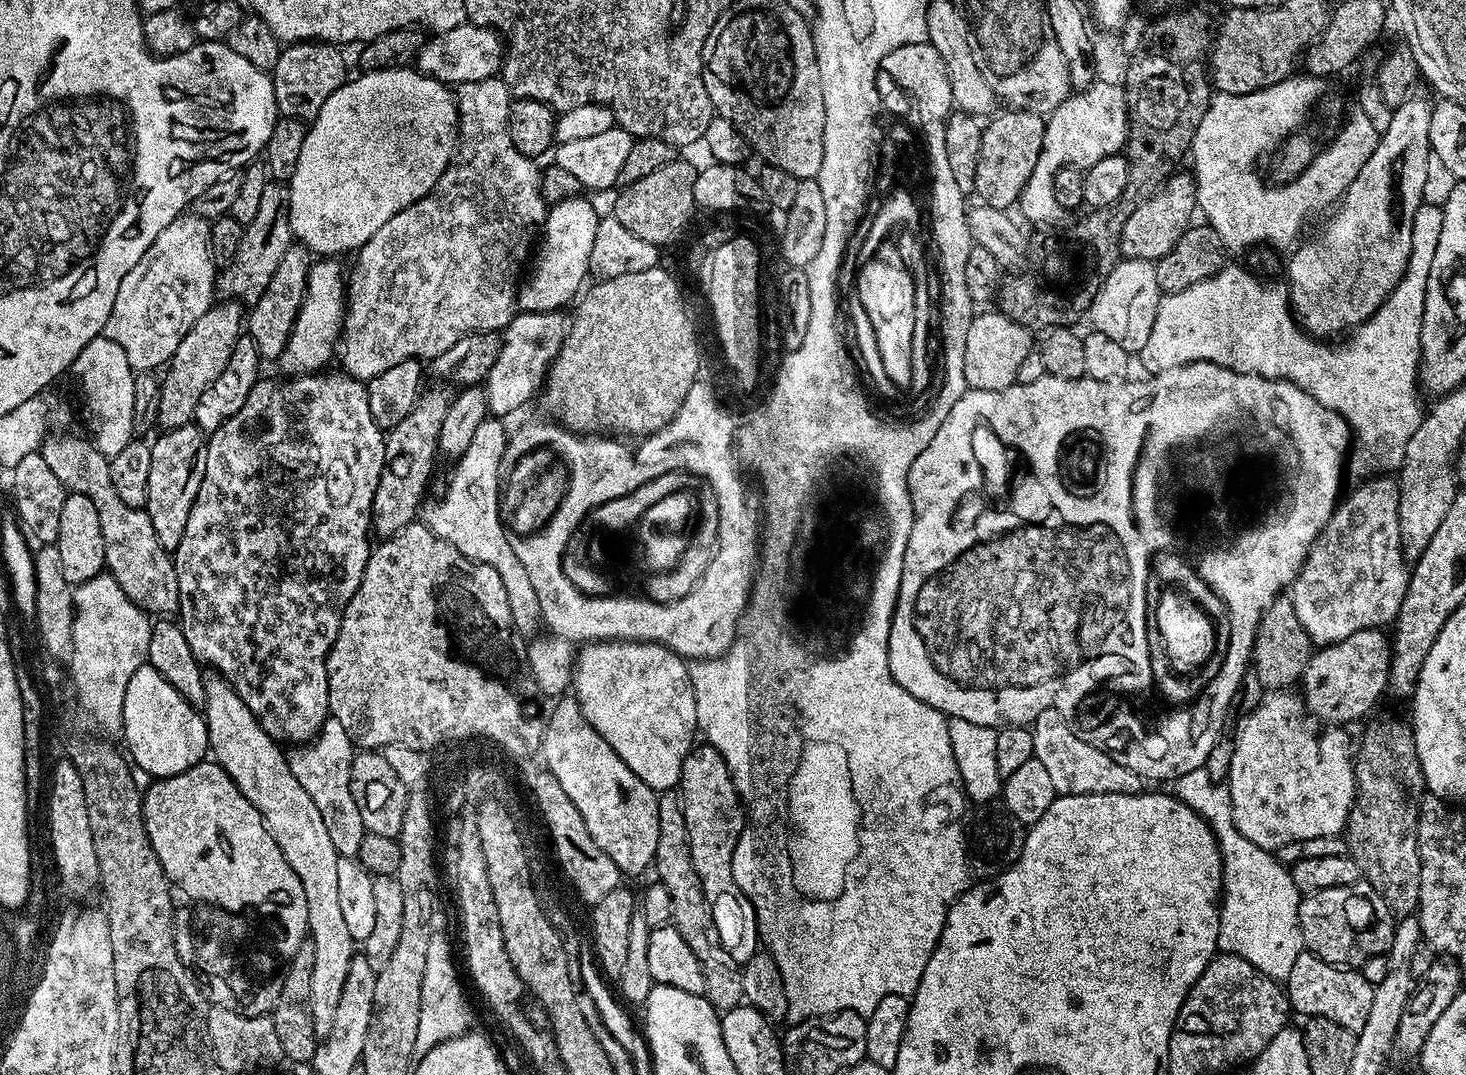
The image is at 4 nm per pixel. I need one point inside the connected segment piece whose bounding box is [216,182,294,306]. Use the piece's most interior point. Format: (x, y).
(244, 277)

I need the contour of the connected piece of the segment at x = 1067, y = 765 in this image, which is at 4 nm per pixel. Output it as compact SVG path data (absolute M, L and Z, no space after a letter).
M1055 708L1042 710L1030 727L1034 738L1034 758L1042 762L1057 796L1134 794L1141 791L1142 778L1134 774L1134 770L1126 770L1122 762L1114 762L1110 754L1090 746L1090 742L1082 742L1082 738L1072 732L1069 721Z

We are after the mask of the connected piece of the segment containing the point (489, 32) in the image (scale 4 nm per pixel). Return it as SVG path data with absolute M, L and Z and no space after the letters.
M465 22L429 35L422 50L418 50L414 67L424 76L433 76L443 84L455 86L497 75L501 71L505 51L506 44L500 33L493 28Z

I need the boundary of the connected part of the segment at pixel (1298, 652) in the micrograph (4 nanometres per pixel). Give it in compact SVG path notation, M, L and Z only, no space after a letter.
M1277 598L1272 605L1262 614L1261 620L1256 627L1256 637L1252 643L1251 667L1258 674L1262 686L1266 690L1288 690L1293 687L1292 683L1299 681L1303 677L1306 666L1310 662L1314 651L1314 645L1302 622L1298 620L1298 614L1294 612L1291 599Z

